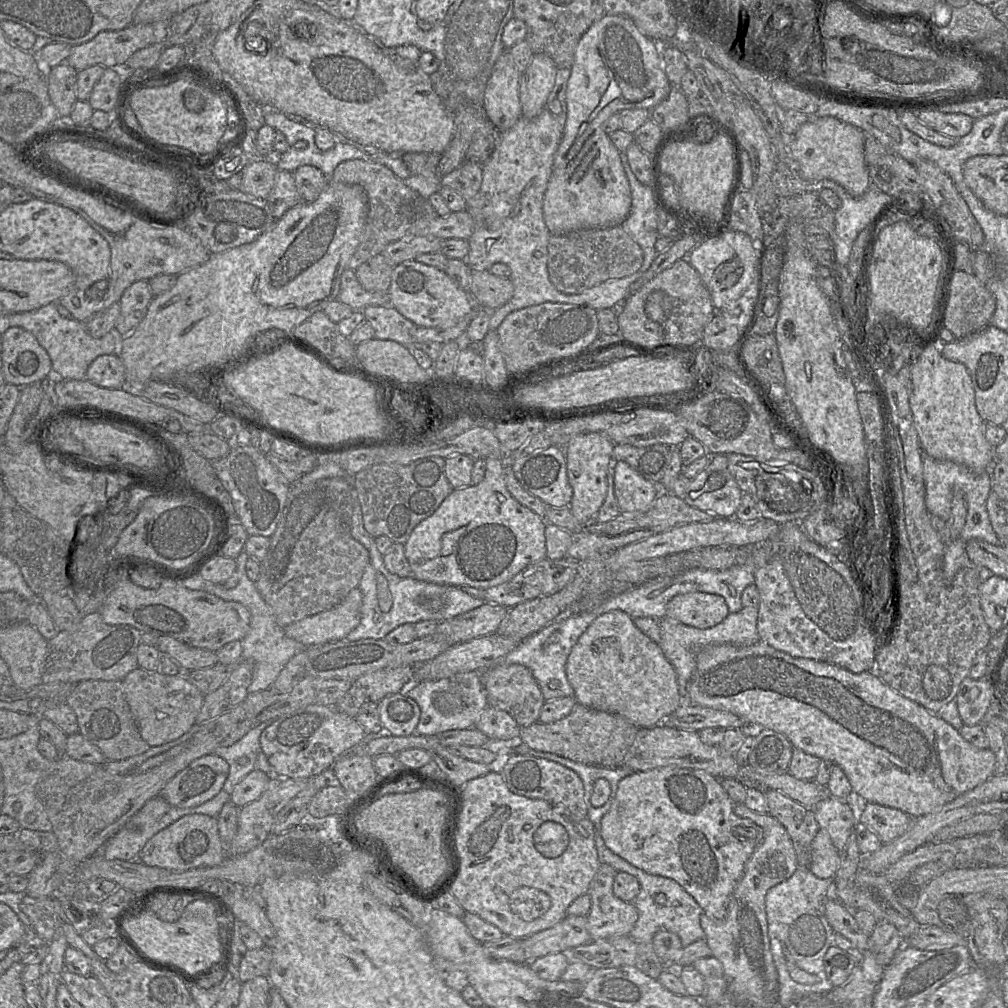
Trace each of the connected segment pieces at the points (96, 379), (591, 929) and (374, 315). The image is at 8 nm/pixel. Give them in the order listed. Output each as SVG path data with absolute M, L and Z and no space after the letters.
M118 355L98 356L88 367L85 379L110 389L120 389L125 382L125 367Z
M600 863L590 883L587 893L591 898L591 909L587 915L587 930L591 941L627 936L638 919L637 908L613 892L617 873L609 864Z
M367 306L362 310L365 319L371 324L373 330L374 330L374 337L381 340L392 340L396 341L403 346L407 348L411 348L414 346L413 344L413 335L416 327L422 327L422 326L416 326L412 321L405 318L396 308L394 307L382 307L382 306Z

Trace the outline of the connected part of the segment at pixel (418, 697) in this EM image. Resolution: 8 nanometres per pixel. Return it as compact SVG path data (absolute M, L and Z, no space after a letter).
M469 671L437 681L421 681L409 685L405 689L405 695L415 700L421 711L415 733L427 736L475 727L480 713L488 706L482 673L483 671Z

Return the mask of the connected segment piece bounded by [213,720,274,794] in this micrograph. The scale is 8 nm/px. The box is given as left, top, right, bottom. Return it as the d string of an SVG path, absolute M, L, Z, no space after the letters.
M268 720L252 727L240 740L228 747L217 748L214 755L229 765L228 776L222 790L231 794L234 787L255 769L258 754L262 752L260 735L274 720Z

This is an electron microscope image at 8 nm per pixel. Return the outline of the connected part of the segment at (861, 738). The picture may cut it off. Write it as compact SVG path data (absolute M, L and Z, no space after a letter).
M761 640L750 646L710 644L700 649L687 693L692 704L733 713L753 729L781 733L794 748L840 766L858 803L875 803L920 817L941 809L994 775L996 757L990 749L979 749L966 741L953 726L894 691L874 671L855 674L834 664L794 658Z

